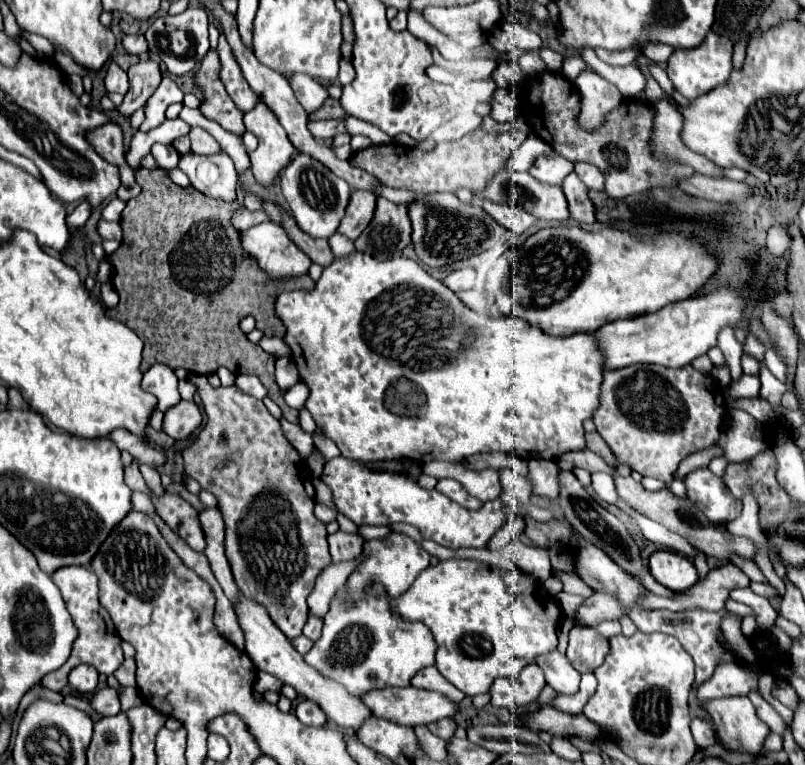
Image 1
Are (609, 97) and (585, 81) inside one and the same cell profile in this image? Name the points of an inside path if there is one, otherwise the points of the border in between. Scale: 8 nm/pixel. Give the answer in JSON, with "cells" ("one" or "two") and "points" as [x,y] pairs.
{"cells":"one","points":[[599,99]]}

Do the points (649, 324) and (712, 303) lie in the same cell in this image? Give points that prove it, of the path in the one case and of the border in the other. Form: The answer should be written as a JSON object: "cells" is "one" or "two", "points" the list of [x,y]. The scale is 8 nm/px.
{"cells":"one","points":[[706,326]]}

